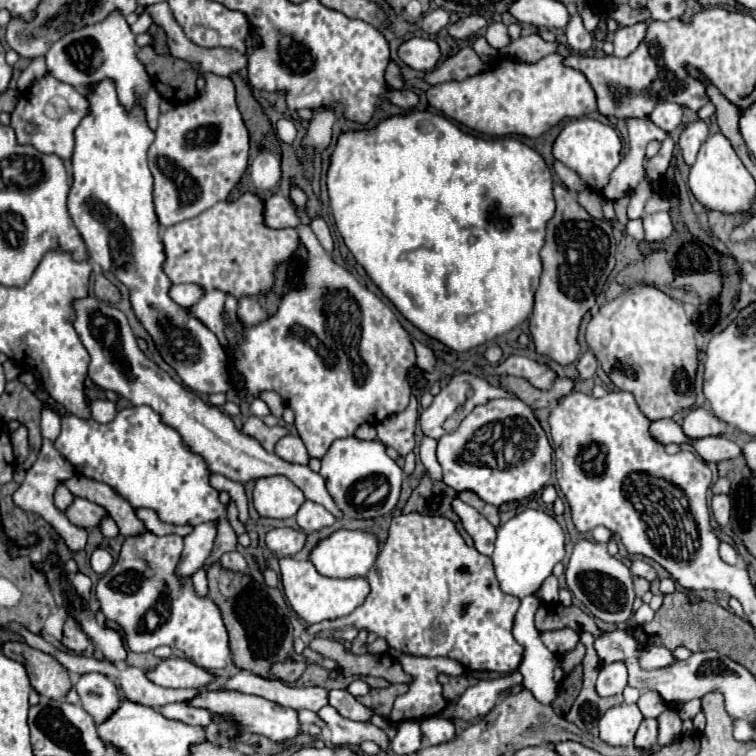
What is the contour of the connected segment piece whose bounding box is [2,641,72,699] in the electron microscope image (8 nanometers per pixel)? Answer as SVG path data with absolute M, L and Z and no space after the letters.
M24 641L4 643L2 653L26 667L30 683L40 695L48 699L62 699L72 689L70 673L52 655L42 653Z

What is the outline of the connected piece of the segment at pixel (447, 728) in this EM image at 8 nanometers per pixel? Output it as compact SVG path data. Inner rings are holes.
M428 717L428 719L420 721L420 727L422 727L422 733L424 733L428 745L440 745L440 743L454 739L454 725L448 719Z

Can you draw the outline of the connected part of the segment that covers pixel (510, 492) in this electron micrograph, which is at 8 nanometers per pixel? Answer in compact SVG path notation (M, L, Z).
M492 399L480 407L474 407L472 413L460 423L460 427L438 441L438 463L444 471L444 483L456 489L458 493L470 489L478 497L494 507L500 507L508 501L520 501L536 491L540 491L552 471L552 447L548 437L534 415L534 409L520 399Z

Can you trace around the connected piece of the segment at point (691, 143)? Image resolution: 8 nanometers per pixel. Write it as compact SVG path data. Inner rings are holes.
M692 121L686 125L686 129L680 135L680 149L686 165L692 165L696 161L698 149L702 147L704 139L708 139L708 125L704 121Z

